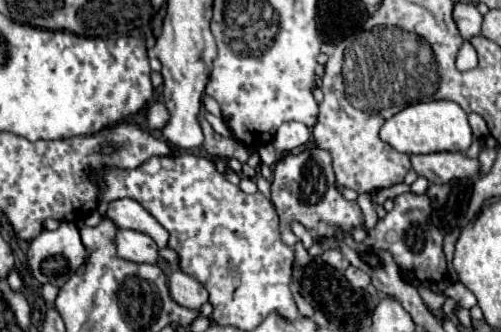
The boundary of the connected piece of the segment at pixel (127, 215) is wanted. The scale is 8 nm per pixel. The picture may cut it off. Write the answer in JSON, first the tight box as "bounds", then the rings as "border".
{"bounds":[86,199,168,247],"border":[[[120,199],[120,201],[112,201],[106,209],[106,213],[94,211],[92,215],[86,217],[86,225],[88,227],[96,227],[100,221],[112,221],[118,227],[124,229],[134,229],[140,233],[150,235],[158,247],[164,247],[168,241],[168,231],[136,201],[132,199]]]}

